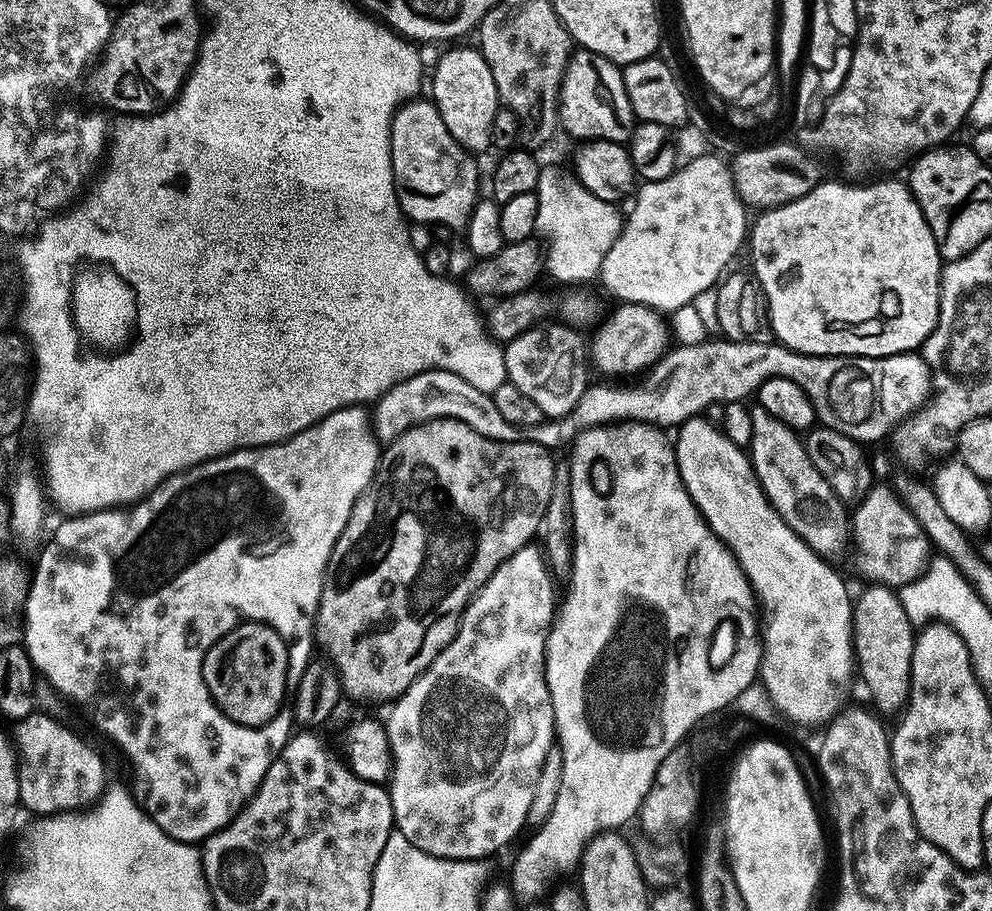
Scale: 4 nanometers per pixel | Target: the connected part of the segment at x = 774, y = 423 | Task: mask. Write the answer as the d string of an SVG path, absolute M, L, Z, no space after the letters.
M759 406L752 408L752 421L754 422L754 434L750 445L750 459L752 468L756 472L758 482L771 502L773 510L779 514L814 550L825 558L840 556L844 547L850 544L850 512L845 501L822 478L818 466L810 462L810 454L804 448L804 440L799 436L797 429L786 426L774 418L765 408Z

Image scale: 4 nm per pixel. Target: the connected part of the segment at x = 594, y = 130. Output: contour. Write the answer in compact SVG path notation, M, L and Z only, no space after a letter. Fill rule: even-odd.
M580 48L573 51L564 67L564 76L560 79L560 97L558 99L558 124L572 136L577 136L577 141L609 140L615 144L626 142L632 136L634 117L630 98L626 98L626 86L621 65L602 58L602 54L594 54L590 50Z

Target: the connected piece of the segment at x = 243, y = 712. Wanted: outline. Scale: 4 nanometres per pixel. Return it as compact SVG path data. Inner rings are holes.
M243 621L226 633L207 651L202 664L203 681L212 700L231 721L247 728L260 728L276 716L288 690L288 644L269 624Z

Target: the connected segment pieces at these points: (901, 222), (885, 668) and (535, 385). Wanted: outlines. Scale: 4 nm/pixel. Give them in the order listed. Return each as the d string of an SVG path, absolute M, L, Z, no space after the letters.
M825 179L823 182L813 186L804 197L790 201L788 204L778 205L776 208L770 208L759 213L760 216L751 223L750 226L750 246L752 242L752 268L756 280L762 286L764 296L768 300L768 317L772 322L772 332L775 339L779 343L786 345L790 350L801 352L802 354L810 354L811 356L897 356L903 352L916 352L923 345L924 340L934 330L934 326L938 322L938 314L940 313L940 273L942 271L942 261L940 259L940 251L938 250L938 242L934 242L934 234L930 234L930 226L926 222L926 218L922 214L922 210L918 206L918 202L912 196L912 190L908 187L903 179L900 180L880 180L877 184L868 184L872 182L864 182L861 188L855 188L855 183L844 182L848 184L839 184L836 180Z
M872 584L860 597L855 597L852 609L854 664L872 699L871 707L885 717L903 713L907 705L916 637L914 626L893 589L885 588L883 584Z
M556 322L549 332L540 332L539 327L518 334L518 338L503 345L506 362L507 383L518 386L534 406L538 406L541 417L561 418L570 415L579 398L588 386L586 364L586 340L579 336L577 329Z

